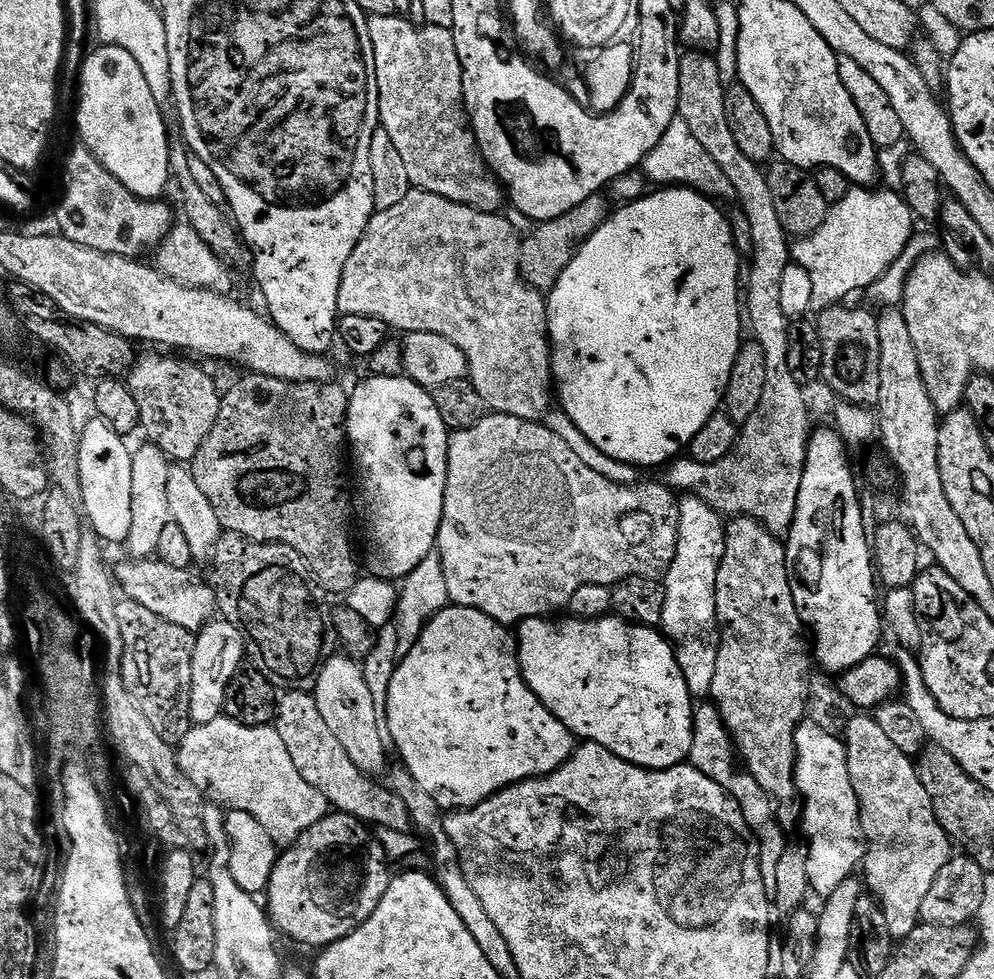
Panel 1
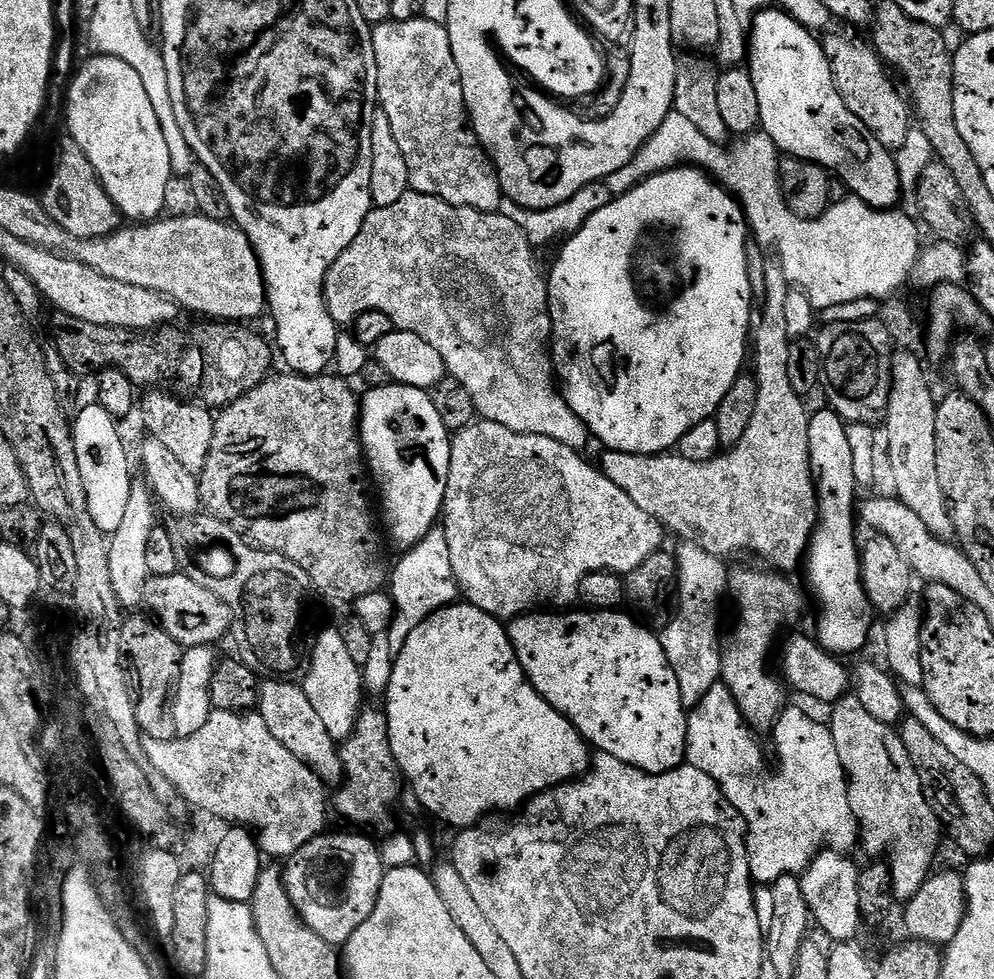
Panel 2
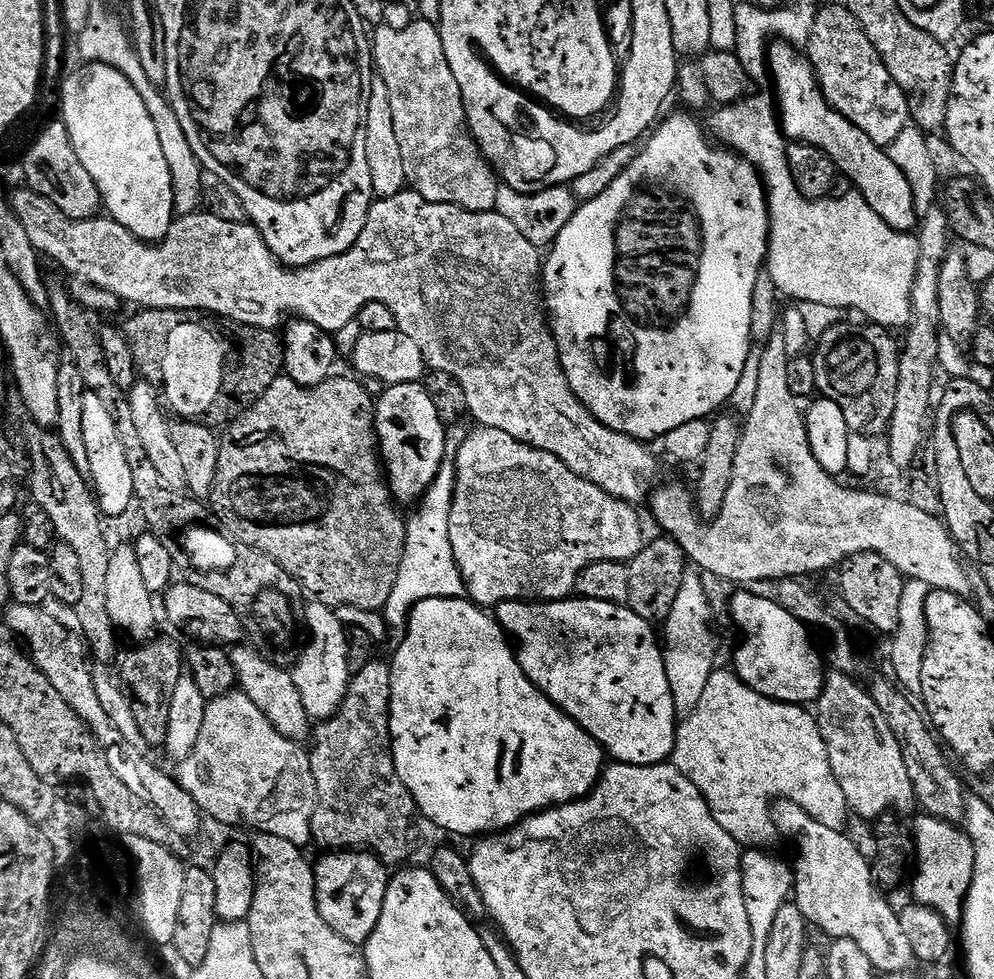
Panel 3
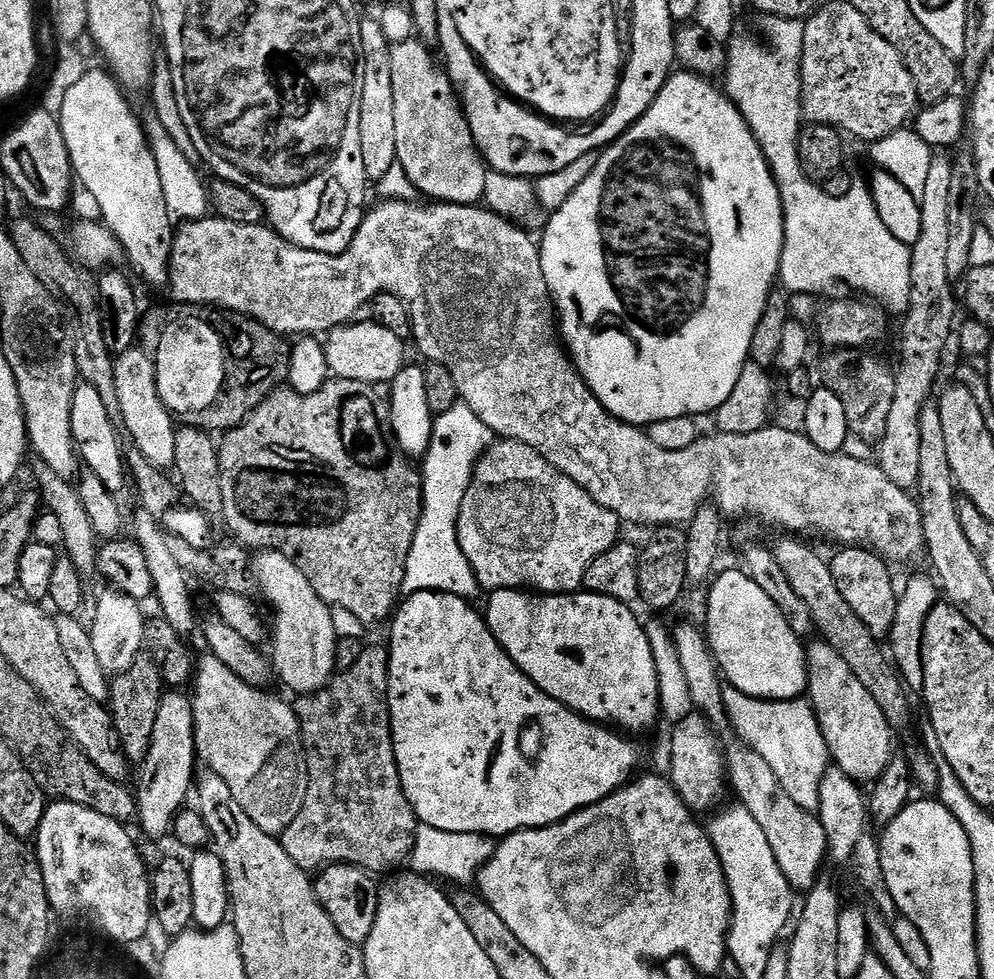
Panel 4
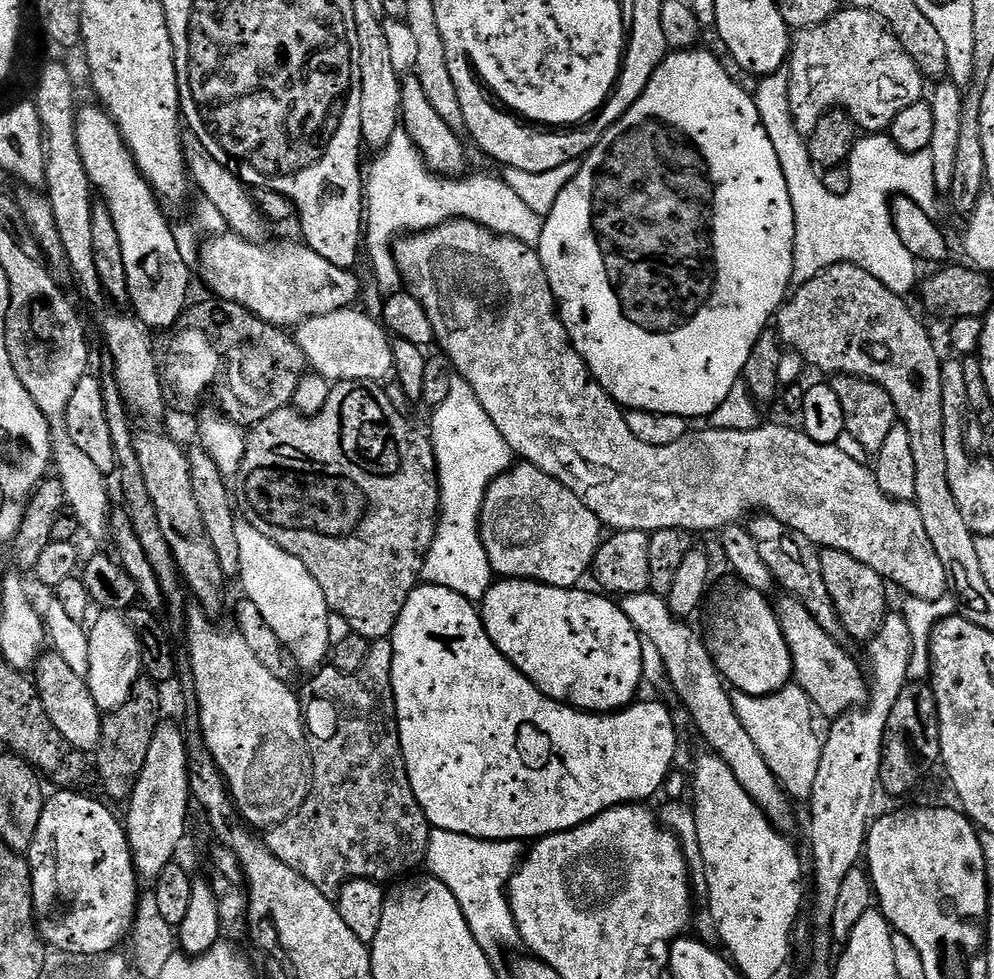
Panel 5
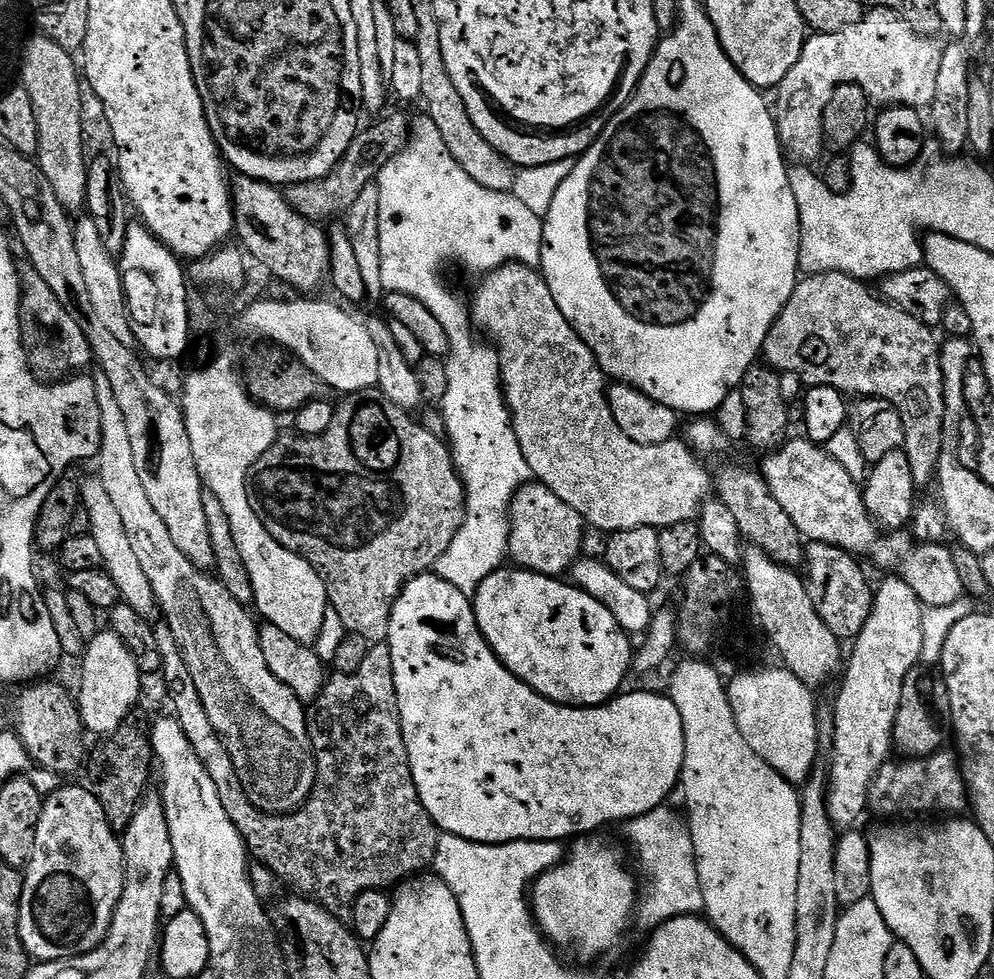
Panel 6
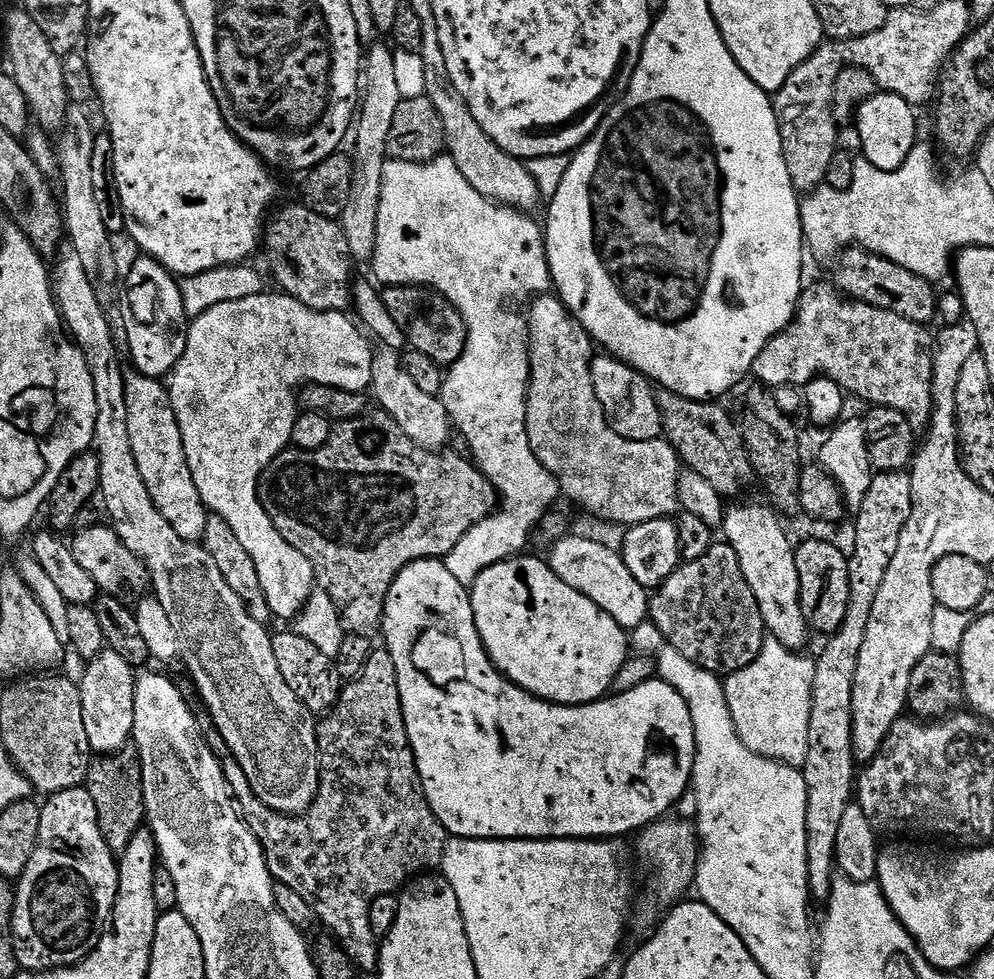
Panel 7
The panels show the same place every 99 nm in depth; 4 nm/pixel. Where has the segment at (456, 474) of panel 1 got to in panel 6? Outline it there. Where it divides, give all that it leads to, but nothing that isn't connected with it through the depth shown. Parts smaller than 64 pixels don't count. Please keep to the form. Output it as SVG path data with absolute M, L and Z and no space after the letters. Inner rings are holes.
M539 482L521 484L508 508L508 555L511 563L528 572L563 577L577 560L584 544L584 520L554 490Z

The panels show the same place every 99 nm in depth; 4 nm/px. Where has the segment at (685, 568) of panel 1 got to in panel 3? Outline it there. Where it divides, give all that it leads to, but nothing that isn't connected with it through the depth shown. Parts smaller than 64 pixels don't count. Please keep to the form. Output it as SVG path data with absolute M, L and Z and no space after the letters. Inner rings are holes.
M688 571L682 578L682 590L678 590L674 610L670 610L668 619L662 624L664 665L670 678L677 721L685 720L694 714L694 710L698 710L698 701L706 690L706 682L710 682L710 674L718 667L716 632L712 629L712 604L708 601L703 579L705 577L699 571Z

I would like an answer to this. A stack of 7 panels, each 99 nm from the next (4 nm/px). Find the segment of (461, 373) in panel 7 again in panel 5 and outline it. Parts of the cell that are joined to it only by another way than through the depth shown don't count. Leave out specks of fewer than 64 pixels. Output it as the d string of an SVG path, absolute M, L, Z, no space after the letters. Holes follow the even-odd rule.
M397 130L394 138L379 153L380 156L372 164L372 169L367 169L366 183L364 185L364 202L366 205L366 260L372 263L374 283L381 293L391 294L401 287L400 272L396 269L396 259L392 257L394 241L413 232L425 232L431 228L437 228L445 224L447 220L473 220L484 228L490 229L497 236L509 236L520 240L524 244L539 245L544 229L544 217L534 214L510 186L506 186L503 178L496 180L492 176L468 176L463 178L445 178L431 172L410 134L403 130ZM453 378L450 394L431 416L430 439L440 479L440 521L434 542L424 556L422 580L480 602L494 583L494 573L480 541L482 502L489 486L512 467L514 453L506 438L498 434L498 426L490 422L490 414L482 410L478 394L465 380Z

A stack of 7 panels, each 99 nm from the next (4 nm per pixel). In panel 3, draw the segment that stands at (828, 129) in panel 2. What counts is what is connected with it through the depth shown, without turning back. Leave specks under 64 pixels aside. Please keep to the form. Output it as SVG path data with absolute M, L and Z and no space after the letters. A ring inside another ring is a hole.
M773 43L768 49L767 63L770 76L772 72L772 80L776 83L774 96L778 101L778 119L785 137L792 142L811 143L823 149L837 169L852 179L853 189L864 196L886 226L894 231L911 233L914 228L912 203L916 200L912 193L913 181L908 180L907 174L894 164L881 145L875 144L870 137L862 134L862 130L858 130L858 126L854 126L854 122L832 109L807 55L803 51L795 52L788 44L791 43Z

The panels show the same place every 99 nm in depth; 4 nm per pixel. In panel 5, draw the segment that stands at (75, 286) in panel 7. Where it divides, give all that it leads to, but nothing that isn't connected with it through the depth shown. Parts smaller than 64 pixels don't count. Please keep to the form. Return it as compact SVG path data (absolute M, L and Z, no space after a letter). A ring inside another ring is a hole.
M199 606L188 612L188 645L186 651L193 663L200 703L201 730L214 762L227 780L227 789L237 812L253 829L267 830L290 819L306 802L312 785L312 748L304 726L304 710L299 695L291 692L246 646L239 630L227 632L215 624L213 617Z

